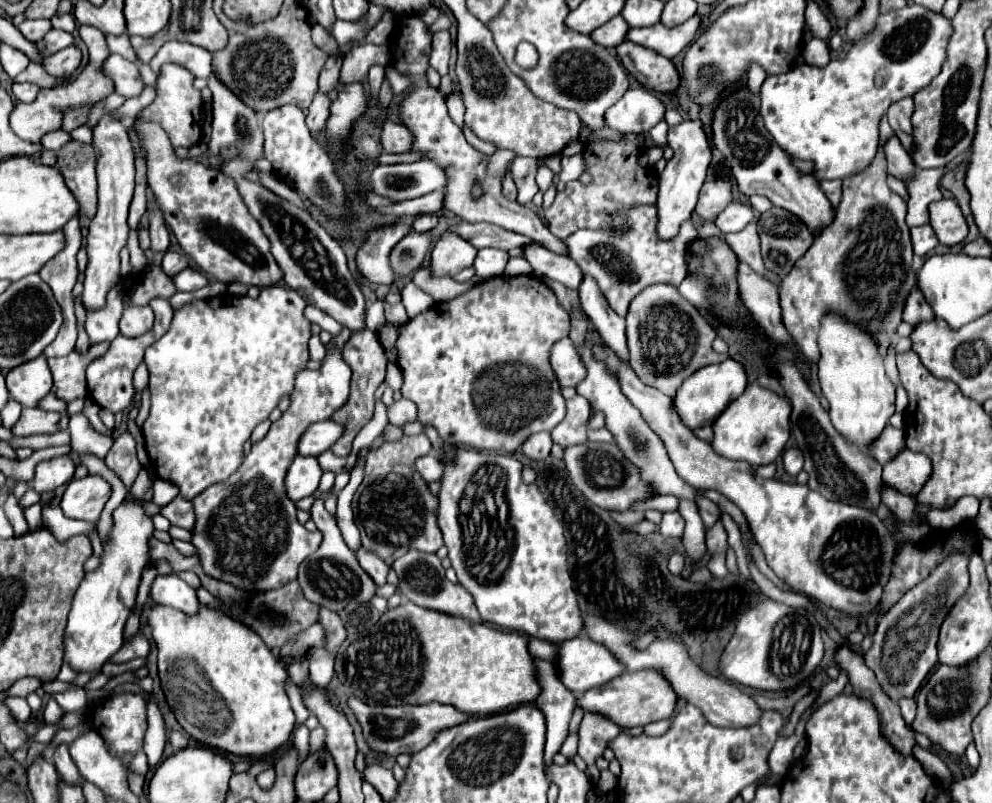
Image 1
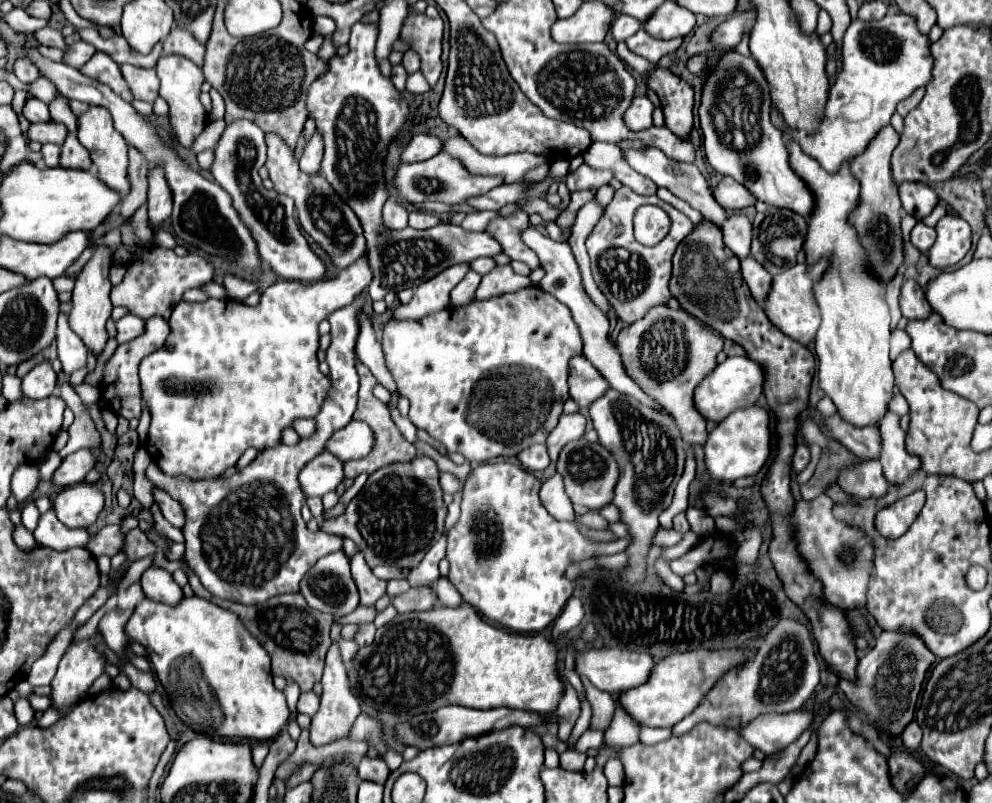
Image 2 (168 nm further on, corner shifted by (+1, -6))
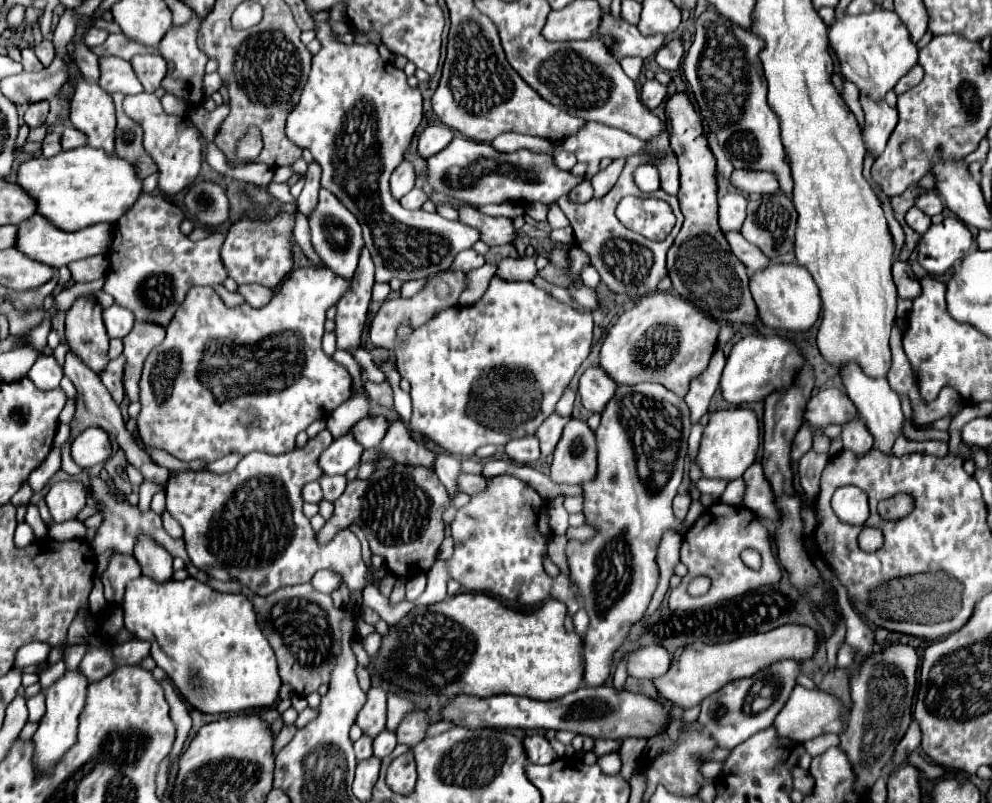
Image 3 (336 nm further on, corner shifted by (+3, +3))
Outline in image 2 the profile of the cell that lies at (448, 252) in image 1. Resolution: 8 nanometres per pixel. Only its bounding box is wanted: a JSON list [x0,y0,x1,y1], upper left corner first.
[394,262,470,320]

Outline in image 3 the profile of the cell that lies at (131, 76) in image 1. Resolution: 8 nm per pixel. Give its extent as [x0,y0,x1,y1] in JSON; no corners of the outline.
[130,55,166,93]

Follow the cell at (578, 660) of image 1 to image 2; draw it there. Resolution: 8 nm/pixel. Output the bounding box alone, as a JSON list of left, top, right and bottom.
[576,648,654,692]

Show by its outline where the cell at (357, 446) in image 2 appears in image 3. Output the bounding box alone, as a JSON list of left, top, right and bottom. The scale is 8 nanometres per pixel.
[354,415,388,449]

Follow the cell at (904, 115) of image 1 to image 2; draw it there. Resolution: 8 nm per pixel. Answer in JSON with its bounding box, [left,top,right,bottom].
[896,88,924,118]

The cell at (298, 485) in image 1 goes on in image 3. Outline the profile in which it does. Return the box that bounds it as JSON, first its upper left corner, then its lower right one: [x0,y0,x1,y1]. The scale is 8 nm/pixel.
[320,433,364,475]

